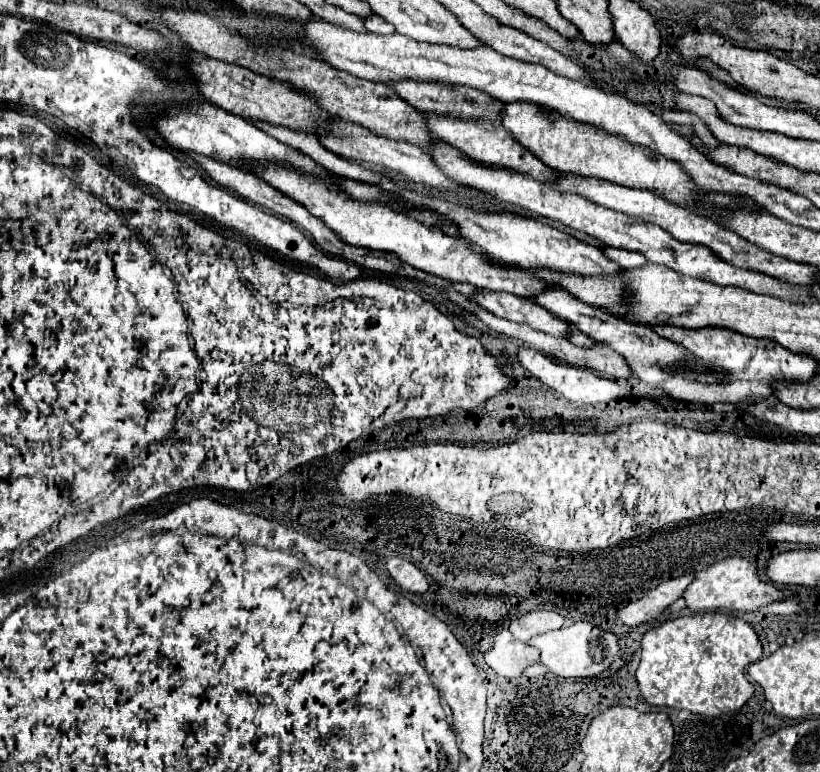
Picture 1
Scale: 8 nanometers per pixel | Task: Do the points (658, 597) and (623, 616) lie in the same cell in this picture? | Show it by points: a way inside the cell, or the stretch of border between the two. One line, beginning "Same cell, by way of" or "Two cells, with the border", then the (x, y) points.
Same cell, by way of (641, 611)

